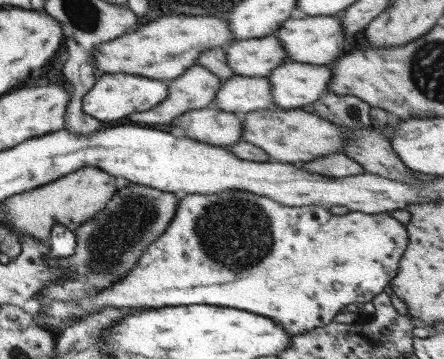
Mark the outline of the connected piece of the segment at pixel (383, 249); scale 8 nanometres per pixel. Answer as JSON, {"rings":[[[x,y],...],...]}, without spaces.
{"rings":[[[226,190],[220,194],[187,194],[183,199],[179,199],[178,209],[174,218],[171,219],[169,227],[163,232],[158,240],[154,241],[140,256],[140,263],[134,264],[134,268],[130,272],[126,272],[126,277],[120,278],[102,290],[98,290],[98,294],[94,296],[86,296],[80,300],[50,300],[48,306],[44,306],[44,310],[38,312],[36,323],[44,323],[44,328],[54,332],[55,334],[63,331],[71,326],[78,317],[94,315],[106,307],[150,307],[163,308],[168,306],[183,306],[200,304],[203,306],[231,307],[232,309],[240,309],[262,315],[280,323],[286,333],[290,335],[302,334],[304,331],[324,327],[332,322],[336,314],[345,310],[346,305],[350,303],[368,303],[372,301],[379,293],[389,289],[391,281],[396,277],[399,270],[400,258],[404,254],[409,242],[409,234],[407,228],[400,224],[396,218],[382,212],[379,214],[365,214],[362,212],[350,212],[346,215],[337,216],[332,214],[328,208],[324,206],[310,204],[309,206],[286,206],[268,196],[260,196],[246,190]]]}

